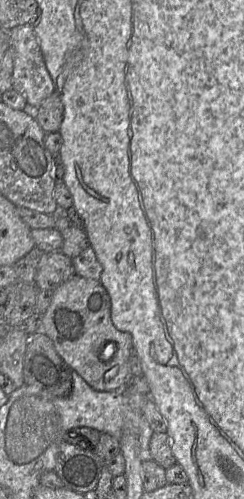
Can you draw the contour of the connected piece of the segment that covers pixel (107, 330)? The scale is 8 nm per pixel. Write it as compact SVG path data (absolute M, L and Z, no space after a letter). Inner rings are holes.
M75 274L53 290L40 329L53 342L60 357L96 391L121 391L130 377L129 358L133 354L132 336L119 331L111 320L111 299L100 280ZM103 347L115 349L108 361L100 359Z

